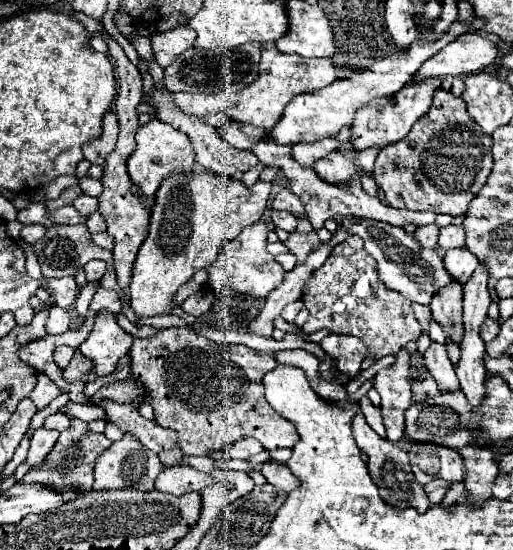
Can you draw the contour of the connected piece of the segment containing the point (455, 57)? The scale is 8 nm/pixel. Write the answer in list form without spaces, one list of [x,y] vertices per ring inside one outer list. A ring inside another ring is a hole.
[[[465,32],[449,42],[435,56],[425,60],[415,74],[415,80],[421,82],[431,76],[467,76],[495,64],[497,56],[497,44],[489,42],[477,32]]]

